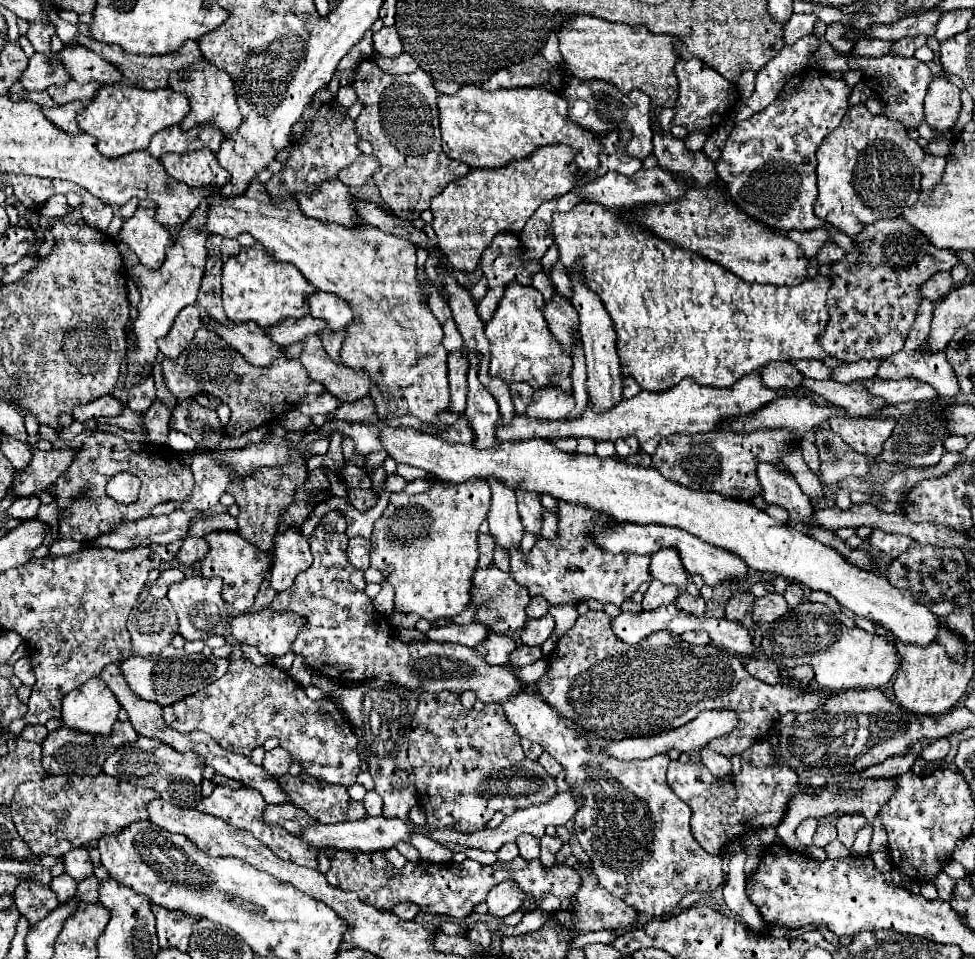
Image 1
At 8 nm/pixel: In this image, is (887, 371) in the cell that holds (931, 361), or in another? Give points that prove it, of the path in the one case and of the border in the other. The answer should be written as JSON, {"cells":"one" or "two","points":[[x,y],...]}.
{"cells":"one","points":[[929,371],[904,370],[891,372]]}

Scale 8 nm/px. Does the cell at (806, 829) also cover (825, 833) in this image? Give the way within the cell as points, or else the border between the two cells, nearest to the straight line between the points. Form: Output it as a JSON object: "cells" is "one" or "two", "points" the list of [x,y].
{"cells":"two","points":[[812,844],[813,836],[815,835],[818,824]]}

